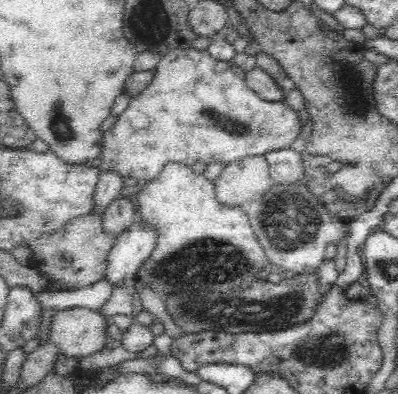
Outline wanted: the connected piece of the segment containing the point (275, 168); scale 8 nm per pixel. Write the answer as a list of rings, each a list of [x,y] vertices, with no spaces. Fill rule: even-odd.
[[[290,148],[261,154],[269,163],[269,172],[275,185],[289,185],[303,178],[302,155]]]

